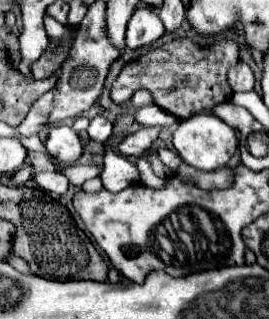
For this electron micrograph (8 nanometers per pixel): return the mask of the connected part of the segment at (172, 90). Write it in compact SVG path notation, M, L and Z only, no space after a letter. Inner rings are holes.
M175 39L163 45L161 49L155 49L145 57L129 63L113 83L111 99L115 103L125 103L131 99L131 95L137 89L143 87L153 93L155 105L159 105L163 111L179 119L187 119L195 113L207 111L207 103L211 111L215 105L227 101L233 93L227 83L227 71L237 65L237 55L239 55L239 47L235 41L229 39L219 41L209 49L201 49L187 39ZM185 79L187 79L187 87L185 87Z

